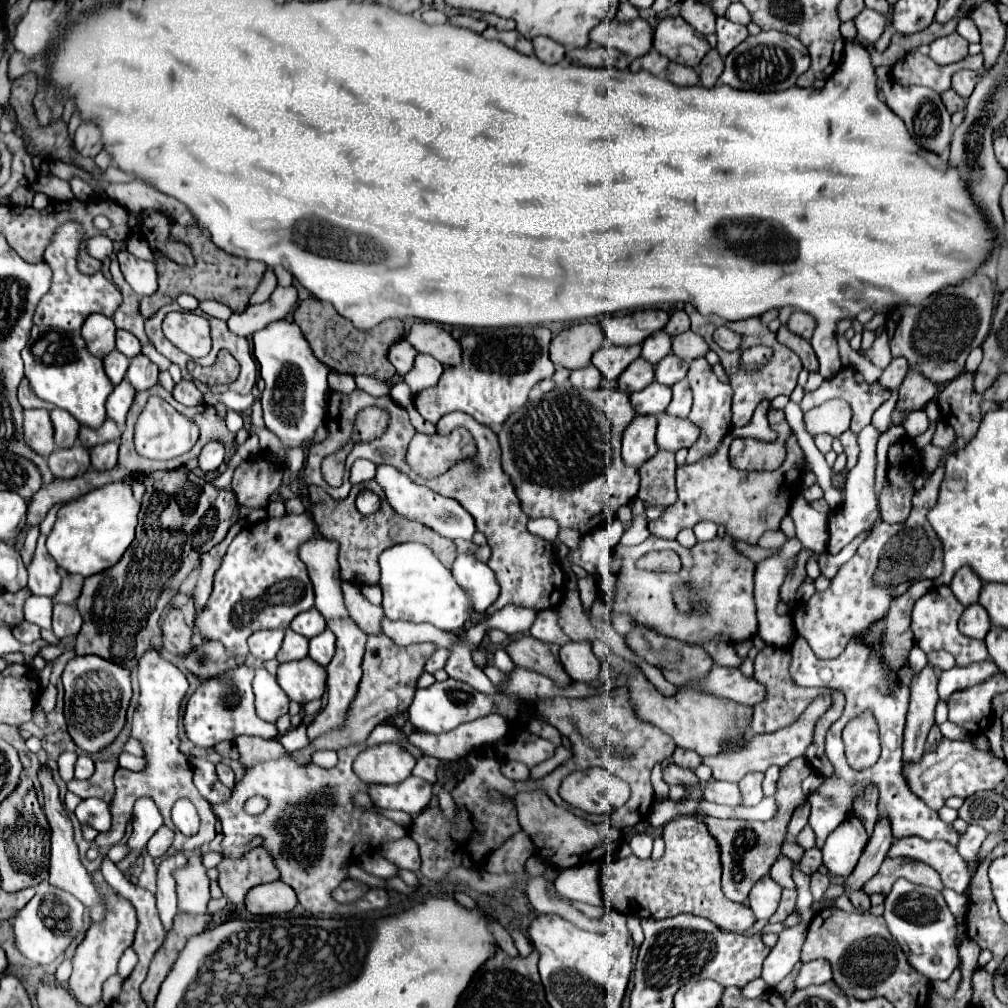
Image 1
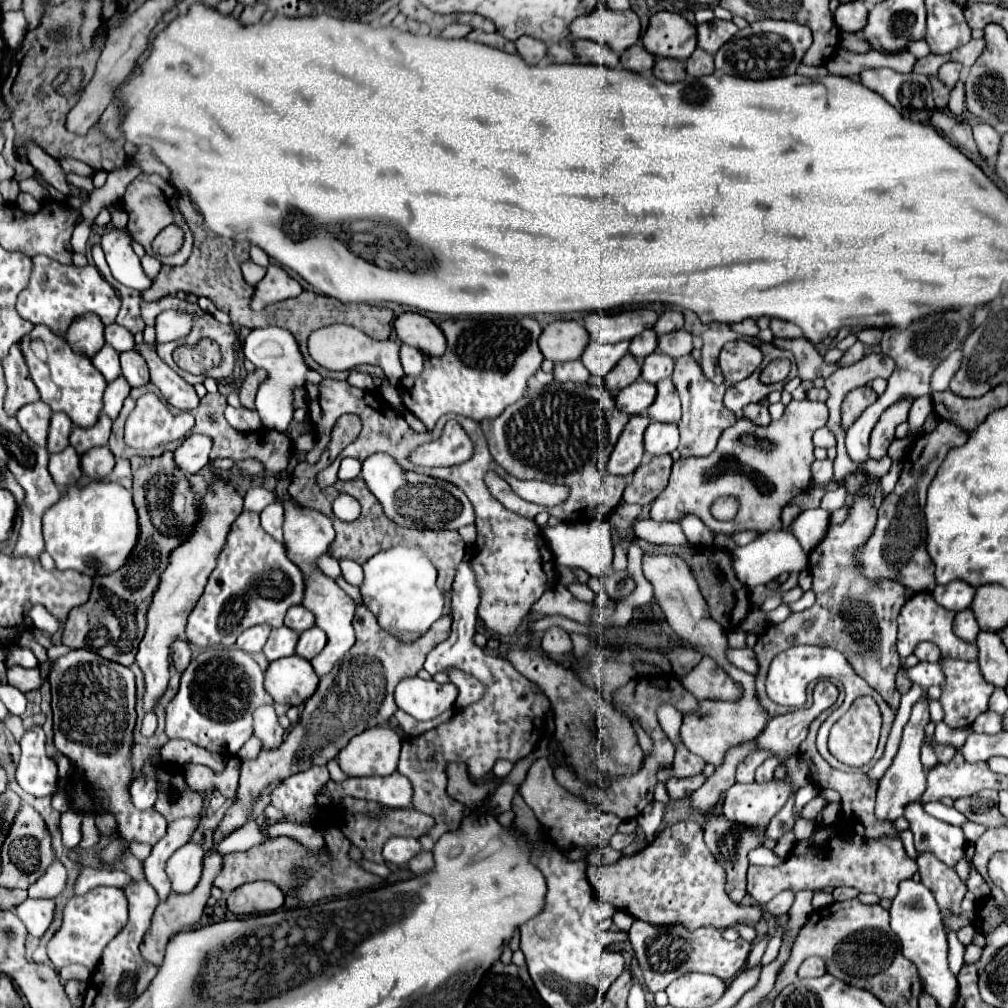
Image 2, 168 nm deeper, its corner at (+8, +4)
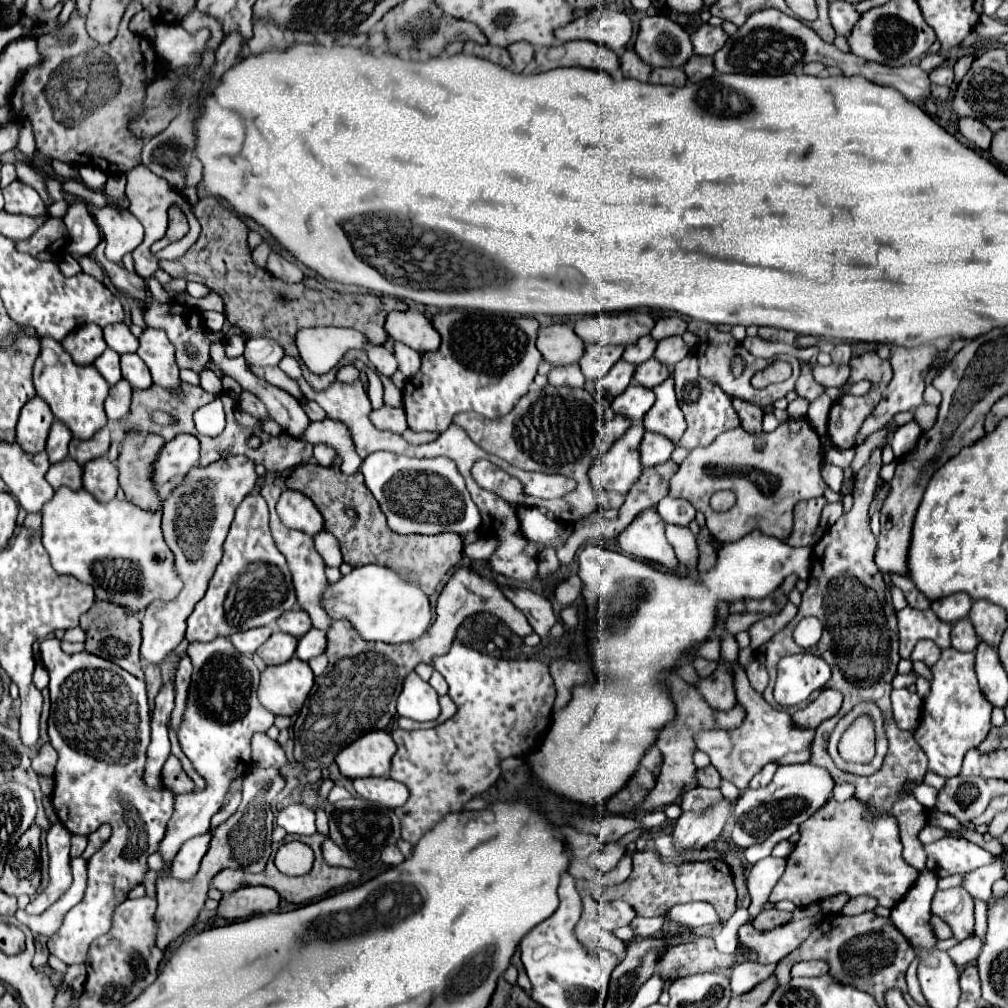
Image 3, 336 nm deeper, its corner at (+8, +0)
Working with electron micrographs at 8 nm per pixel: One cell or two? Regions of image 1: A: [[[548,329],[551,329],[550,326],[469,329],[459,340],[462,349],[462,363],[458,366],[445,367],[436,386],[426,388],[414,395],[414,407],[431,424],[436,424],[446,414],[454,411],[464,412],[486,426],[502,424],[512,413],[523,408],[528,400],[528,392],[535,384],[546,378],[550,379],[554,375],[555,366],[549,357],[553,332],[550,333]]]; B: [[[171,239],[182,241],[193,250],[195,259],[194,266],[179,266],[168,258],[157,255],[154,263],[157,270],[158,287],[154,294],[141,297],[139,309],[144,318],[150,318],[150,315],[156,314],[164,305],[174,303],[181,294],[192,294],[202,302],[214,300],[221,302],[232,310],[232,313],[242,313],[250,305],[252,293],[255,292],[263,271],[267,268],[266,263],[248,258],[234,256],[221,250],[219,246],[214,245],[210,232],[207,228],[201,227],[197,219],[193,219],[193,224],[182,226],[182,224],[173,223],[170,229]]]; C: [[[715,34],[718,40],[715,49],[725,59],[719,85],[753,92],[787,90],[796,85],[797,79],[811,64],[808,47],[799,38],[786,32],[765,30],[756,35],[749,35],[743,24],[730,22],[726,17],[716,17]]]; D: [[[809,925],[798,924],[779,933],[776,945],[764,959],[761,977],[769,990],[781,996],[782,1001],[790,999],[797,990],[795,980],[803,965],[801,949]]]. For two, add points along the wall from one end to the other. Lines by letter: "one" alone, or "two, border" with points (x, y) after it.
A: one
B: one
C: two, border (749, 35), (736, 47), (724, 57)
D: two, border (800, 961), (791, 968), (775, 986), (774, 990)

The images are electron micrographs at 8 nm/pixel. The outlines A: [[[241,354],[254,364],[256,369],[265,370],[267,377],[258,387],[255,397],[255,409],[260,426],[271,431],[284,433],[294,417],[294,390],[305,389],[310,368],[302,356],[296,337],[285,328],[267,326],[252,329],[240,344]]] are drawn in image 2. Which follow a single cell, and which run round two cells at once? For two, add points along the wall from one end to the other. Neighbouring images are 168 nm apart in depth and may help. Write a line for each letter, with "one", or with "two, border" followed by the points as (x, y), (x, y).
A: one

